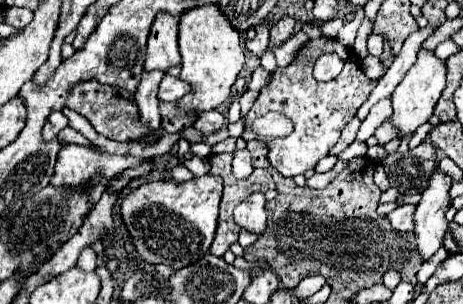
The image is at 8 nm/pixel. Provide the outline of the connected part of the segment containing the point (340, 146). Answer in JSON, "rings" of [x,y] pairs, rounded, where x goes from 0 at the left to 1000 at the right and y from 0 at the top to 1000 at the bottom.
{"rings":[[[765,385],[743,424],[739,424],[739,444],[734,444],[734,457],[730,457],[730,470],[717,484],[717,510],[734,510],[765,457],[769,457],[769,438],[773,438],[773,424],[778,424],[778,391],[773,385]]]}

